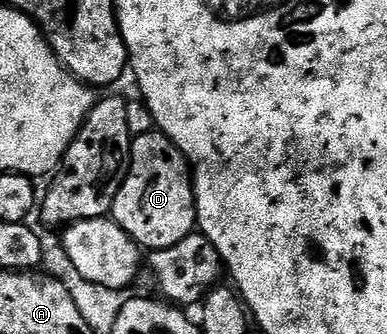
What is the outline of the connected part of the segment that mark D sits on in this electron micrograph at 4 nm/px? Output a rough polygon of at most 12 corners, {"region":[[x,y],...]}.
{"region":[[133,136],[112,218],[147,252],[195,230],[191,164]]}

